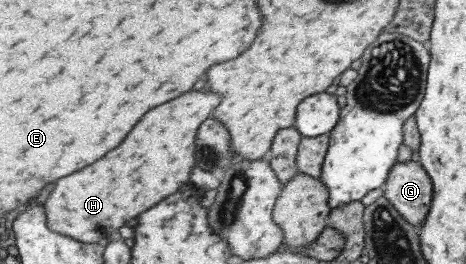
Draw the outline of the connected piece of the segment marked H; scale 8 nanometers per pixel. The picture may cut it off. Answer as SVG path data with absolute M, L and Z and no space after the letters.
M191 91L151 109L117 149L55 183L55 189L43 204L47 227L81 243L97 243L107 235L115 237L113 231L123 227L125 221L136 219L139 213L173 195L189 182L196 166L197 129L209 119L219 101L217 93Z

